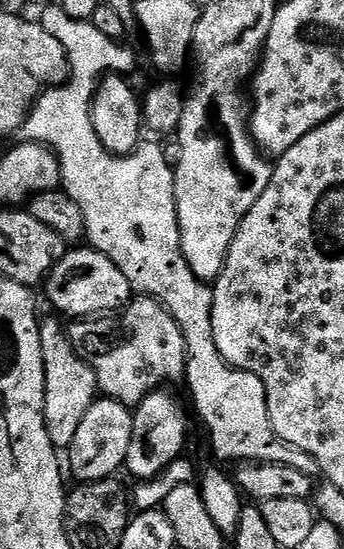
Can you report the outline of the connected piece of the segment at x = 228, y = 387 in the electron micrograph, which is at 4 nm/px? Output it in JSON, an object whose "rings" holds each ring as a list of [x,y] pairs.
{"rings":[[[56,16],[42,19],[41,25],[45,32],[57,36],[61,40],[61,48],[65,48],[69,63],[69,77],[62,84],[50,87],[40,94],[31,113],[23,122],[22,137],[29,142],[40,142],[49,147],[59,157],[59,181],[61,190],[80,206],[84,217],[86,241],[94,249],[101,251],[121,272],[125,272],[125,280],[129,280],[132,291],[144,298],[156,298],[173,316],[173,320],[181,328],[187,341],[187,372],[185,383],[191,393],[191,402],[195,405],[195,414],[201,425],[207,429],[207,438],[211,441],[211,450],[219,458],[234,464],[249,462],[280,462],[289,468],[297,468],[297,472],[315,476],[319,474],[319,465],[313,456],[301,452],[295,446],[280,442],[275,437],[275,430],[269,420],[269,404],[265,396],[265,384],[253,376],[253,372],[245,372],[231,366],[217,352],[217,340],[213,340],[213,290],[206,282],[201,282],[189,268],[185,256],[179,250],[181,236],[179,221],[175,211],[175,171],[172,163],[167,163],[163,154],[110,154],[97,140],[97,132],[91,119],[91,105],[99,81],[108,74],[130,75],[135,66],[135,54],[126,50],[122,41],[110,38],[97,32],[93,24]]]}

